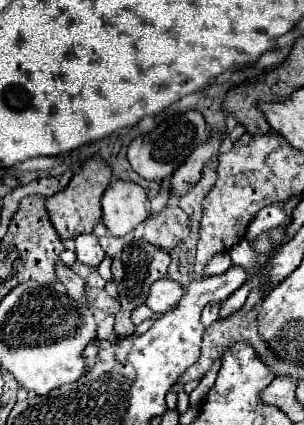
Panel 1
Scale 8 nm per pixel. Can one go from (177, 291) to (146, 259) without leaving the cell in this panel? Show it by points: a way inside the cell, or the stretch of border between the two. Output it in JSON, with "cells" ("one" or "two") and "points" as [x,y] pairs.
{"cells":"two","points":[[145,303],[150,292],[150,287],[156,281],[159,281],[163,278],[167,278]]}

